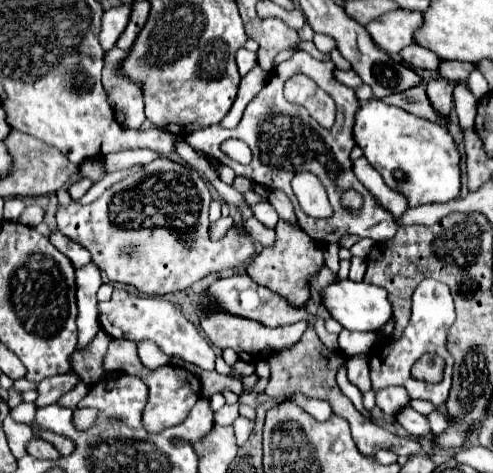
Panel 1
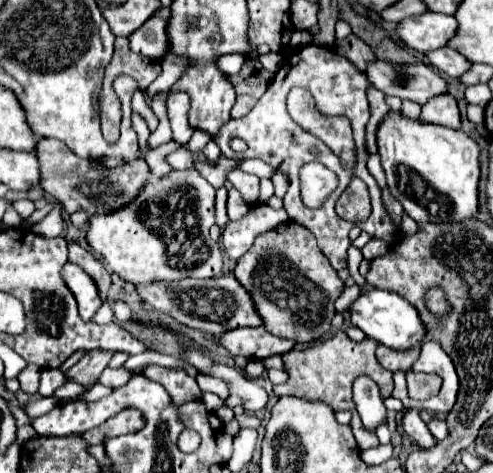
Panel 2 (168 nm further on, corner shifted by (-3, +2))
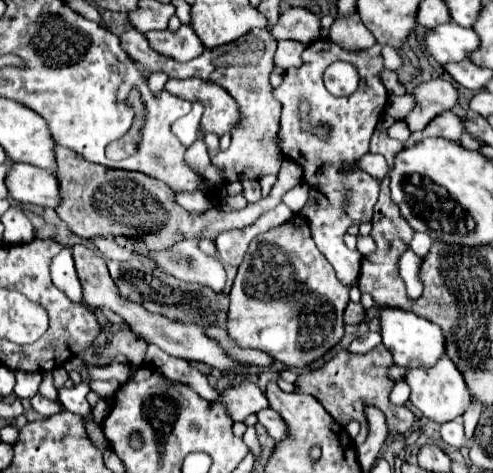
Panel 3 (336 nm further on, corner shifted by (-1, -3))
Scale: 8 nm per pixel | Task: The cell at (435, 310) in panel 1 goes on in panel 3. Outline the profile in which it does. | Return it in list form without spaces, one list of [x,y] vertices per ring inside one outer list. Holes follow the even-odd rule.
[[[444,356],[434,368],[428,368],[428,370],[424,370],[424,368],[412,368],[412,370],[408,370],[406,382],[412,388],[410,402],[426,418],[430,418],[430,420],[434,420],[438,424],[444,424],[444,422],[450,422],[454,418],[460,418],[466,412],[466,408],[470,406],[470,400],[472,400],[472,394],[466,388],[462,372],[456,368],[456,364],[448,356]]]

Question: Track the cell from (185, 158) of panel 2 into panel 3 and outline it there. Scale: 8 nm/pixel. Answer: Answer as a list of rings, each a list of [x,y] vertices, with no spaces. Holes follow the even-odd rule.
[[[194,102],[192,104],[192,112],[188,116],[180,118],[178,122],[173,123],[171,130],[182,144],[190,146],[194,142],[196,130],[198,130],[198,124],[200,124],[200,118],[202,118],[202,112],[204,112],[204,106],[200,102],[198,104]]]

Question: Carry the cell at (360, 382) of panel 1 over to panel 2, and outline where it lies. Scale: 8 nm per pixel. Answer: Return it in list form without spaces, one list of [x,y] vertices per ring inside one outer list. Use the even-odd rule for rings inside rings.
[[[360,375],[354,383],[354,403],[366,429],[374,431],[382,421],[386,421],[386,407],[382,405],[382,395],[376,383],[368,375]]]

